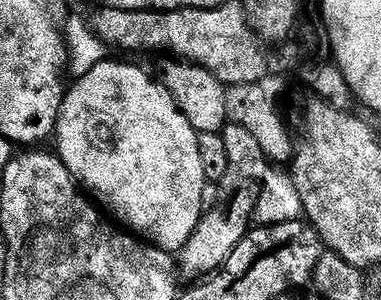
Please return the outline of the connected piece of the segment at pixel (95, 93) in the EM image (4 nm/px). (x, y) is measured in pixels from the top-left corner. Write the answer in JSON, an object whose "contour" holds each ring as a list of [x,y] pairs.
{"contour":[[[105,60],[94,64],[94,68],[90,68],[90,72],[79,75],[75,79],[76,83],[69,85],[66,90],[64,104],[60,111],[60,119],[56,122],[54,131],[54,139],[56,138],[55,153],[60,155],[60,159],[66,164],[66,168],[70,168],[70,172],[80,183],[81,187],[117,223],[123,224],[131,233],[139,236],[145,242],[151,242],[153,246],[162,248],[169,252],[179,252],[186,244],[186,240],[190,236],[190,232],[194,232],[194,228],[198,224],[204,202],[204,186],[206,187],[206,179],[202,172],[202,164],[198,160],[198,140],[196,139],[198,131],[192,127],[190,120],[180,110],[179,104],[176,103],[171,92],[163,81],[151,78],[146,71],[140,66],[135,66],[132,62],[111,62]]]}

